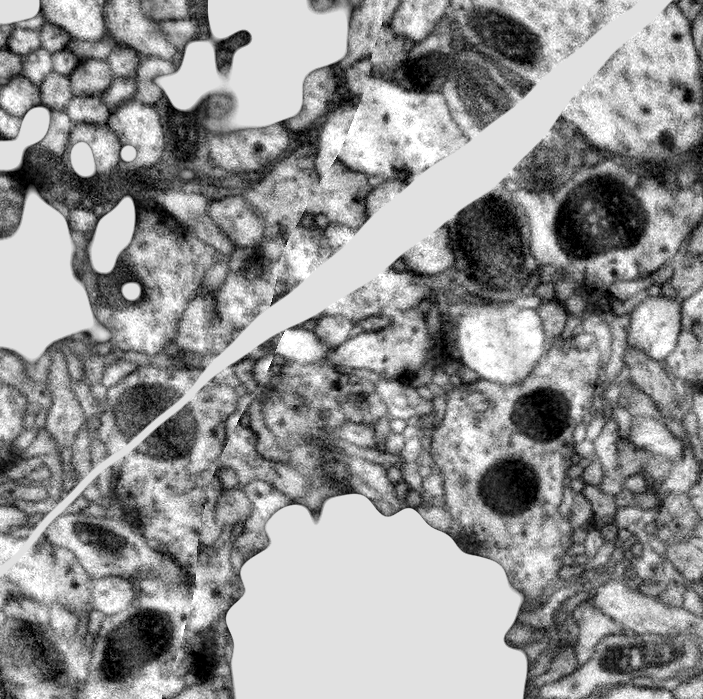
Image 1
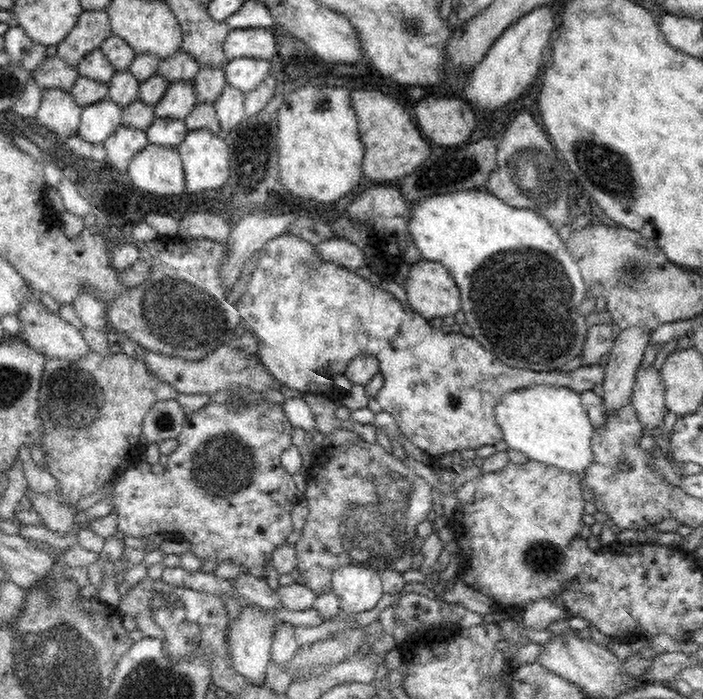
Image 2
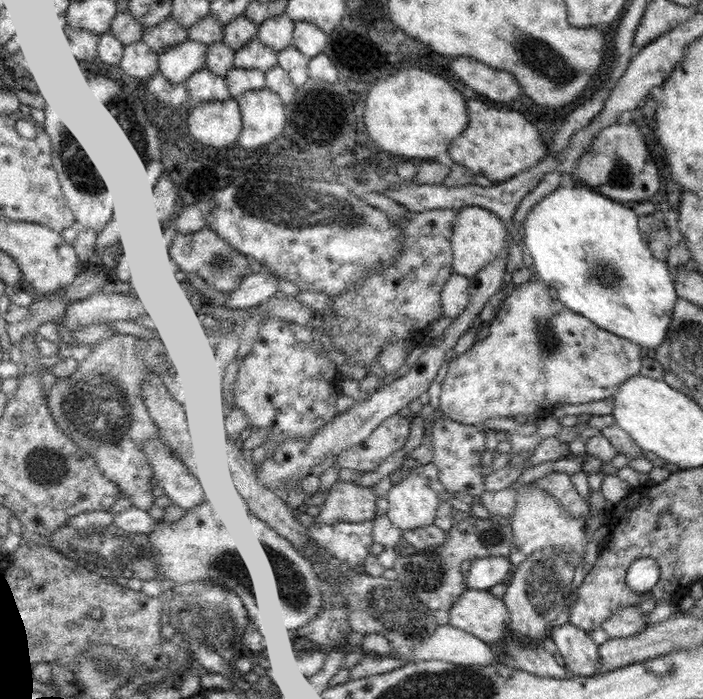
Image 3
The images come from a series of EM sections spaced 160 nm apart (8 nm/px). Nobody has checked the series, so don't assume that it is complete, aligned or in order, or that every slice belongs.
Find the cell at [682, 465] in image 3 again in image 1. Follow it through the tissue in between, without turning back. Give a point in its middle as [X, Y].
[503, 341]

